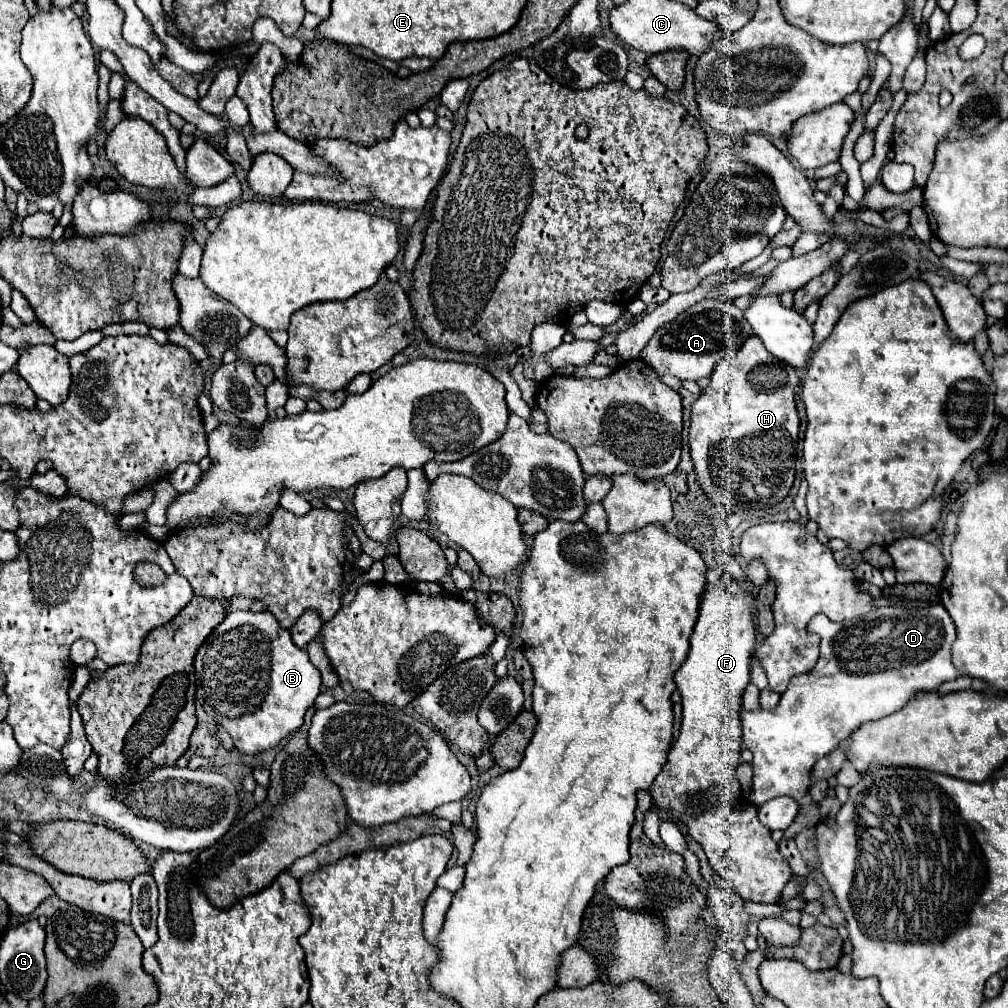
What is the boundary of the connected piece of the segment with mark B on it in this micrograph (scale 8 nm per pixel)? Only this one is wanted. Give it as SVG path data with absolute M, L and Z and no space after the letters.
M232 611L202 643L194 657L196 667L196 699L200 707L220 723L234 739L234 745L244 755L256 755L280 745L290 733L300 729L304 713L320 693L320 671L310 663L308 653L292 643L270 611Z

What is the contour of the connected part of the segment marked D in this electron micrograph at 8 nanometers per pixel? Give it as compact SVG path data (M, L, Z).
M940 603L924 609L880 607L874 613L840 623L834 623L826 615L818 613L810 621L810 631L822 637L820 659L814 669L810 673L792 677L788 689L780 695L780 703L774 709L740 711L742 743L754 755L754 791L748 795L754 805L766 803L768 799L780 795L788 795L792 799L806 797L812 765L848 739L856 727L892 715L916 693L934 691L940 683L958 677L958 671L950 661L950 647L956 639L956 629L948 611Z

